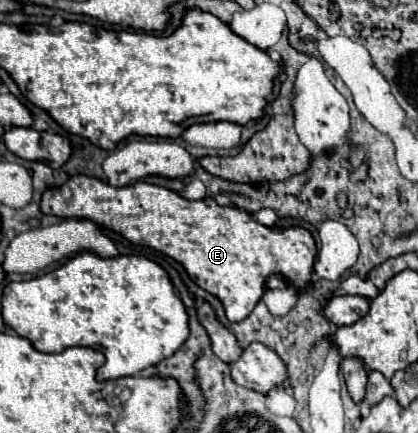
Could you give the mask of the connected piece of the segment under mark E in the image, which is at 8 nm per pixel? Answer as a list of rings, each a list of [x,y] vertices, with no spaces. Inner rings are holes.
[[[73,175],[61,187],[43,193],[41,211],[61,219],[89,219],[113,229],[133,245],[145,245],[173,257],[201,289],[223,303],[229,321],[241,321],[253,311],[271,273],[281,273],[295,283],[295,287],[303,289],[313,273],[317,255],[311,233],[301,227],[269,229],[257,223],[247,211],[219,207],[211,197],[187,201],[171,189],[145,181],[127,187],[111,187],[95,177]]]

